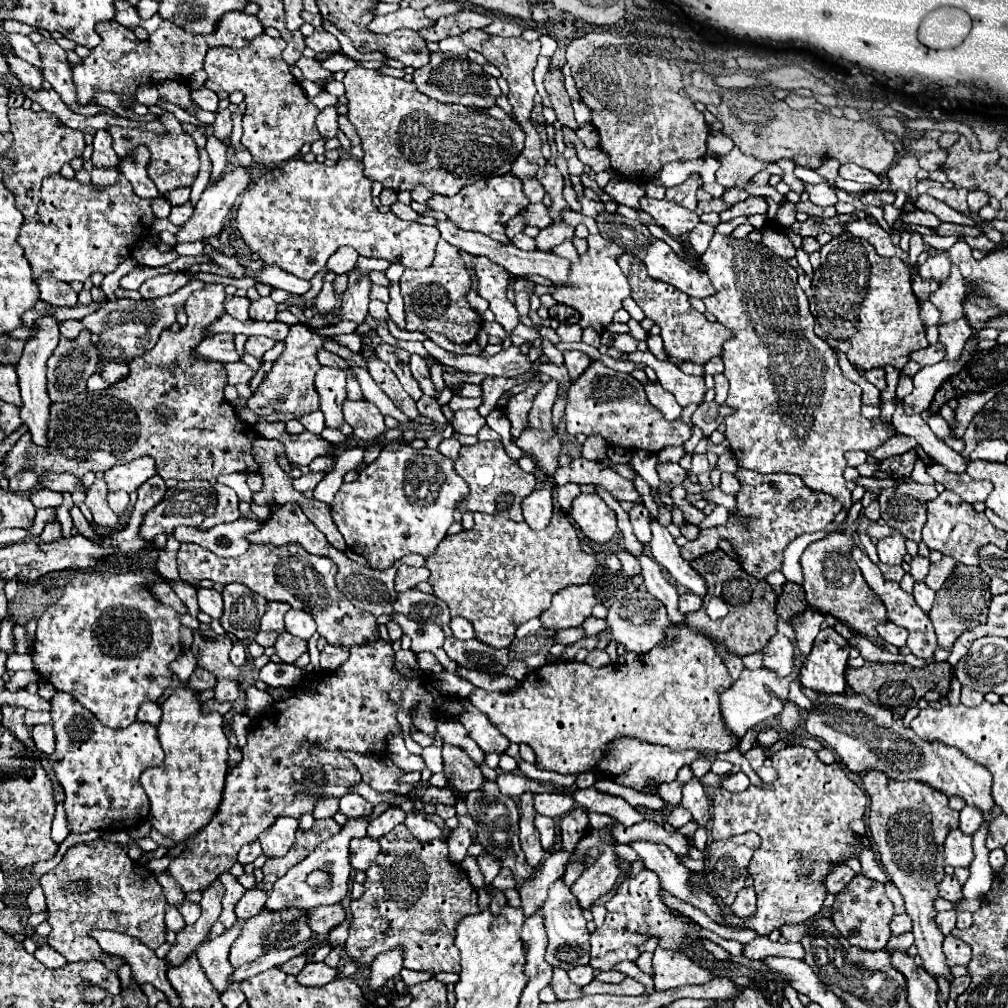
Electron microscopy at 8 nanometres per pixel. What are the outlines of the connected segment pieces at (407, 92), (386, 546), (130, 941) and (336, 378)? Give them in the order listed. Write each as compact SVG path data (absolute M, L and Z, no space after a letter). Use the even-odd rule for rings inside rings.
M364 67L350 69L344 77L344 85L344 95L348 99L346 117L356 127L362 139L360 145L364 149L364 177L370 181L380 181L384 187L390 187L394 191L412 191L416 185L424 185L432 193L452 197L462 187L472 185L474 181L510 173L512 163L524 149L524 131L500 107L478 109L440 103L420 93L412 81L380 75L378 71Z
M386 443L376 461L360 471L358 479L352 483L342 483L334 495L330 515L346 539L348 549L362 555L370 567L388 569L404 555L418 553L422 557L432 555L438 543L446 537L450 525L454 523L456 505L468 495L468 485L460 475L454 473L454 463L436 449L412 449L406 443Z
M92 931L90 935L100 943L100 947L106 953L120 955L126 959L126 963L132 967L132 975L136 975L138 985L152 983L168 997L172 1007L180 1007L180 997L176 995L176 989L168 983L168 977L166 977L168 963L164 959L158 959L154 951L150 951L138 939L124 933Z
M320 367L316 373L316 391L320 395L320 411L324 413L326 427L340 429L346 421L342 403L346 401L346 373L338 367Z

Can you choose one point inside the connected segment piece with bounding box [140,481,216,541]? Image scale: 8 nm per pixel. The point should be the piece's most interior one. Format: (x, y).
(188, 503)

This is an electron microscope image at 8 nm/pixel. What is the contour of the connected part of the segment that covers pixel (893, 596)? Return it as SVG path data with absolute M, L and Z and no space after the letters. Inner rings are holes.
M852 547L852 557L854 561L858 563L858 567L862 569L862 575L864 579L868 581L868 585L874 589L874 593L882 599L882 603L886 605L886 615L888 615L888 621L892 621L894 625L900 625L904 629L908 629L908 647L910 651L916 655L916 657L922 657L922 659L930 659L938 647L936 643L936 633L934 633L934 627L932 627L932 621L928 619L928 613L924 613L920 609L920 605L914 601L914 597L910 593L904 593L900 589L898 583L892 583L892 581L886 581L878 569L878 565L874 565L870 561L870 557L860 549L860 547Z

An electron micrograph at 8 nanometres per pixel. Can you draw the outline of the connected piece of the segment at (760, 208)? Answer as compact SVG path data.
M748 197L746 201L742 203L736 203L732 207L728 207L726 211L720 213L720 221L730 221L734 217L740 217L740 215L754 215L754 213L766 213L768 209L768 203L764 197Z

